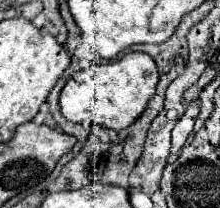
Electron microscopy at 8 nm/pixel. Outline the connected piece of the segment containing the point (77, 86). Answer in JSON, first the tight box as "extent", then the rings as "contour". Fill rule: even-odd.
{"extent":[59,53,159,131],"contour":[[[127,53],[109,65],[91,65],[75,73],[59,97],[61,113],[71,123],[97,123],[101,127],[123,131],[135,123],[155,93],[159,71],[147,53]]]}

